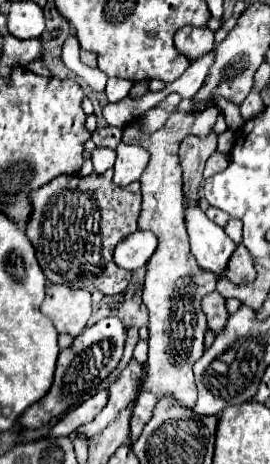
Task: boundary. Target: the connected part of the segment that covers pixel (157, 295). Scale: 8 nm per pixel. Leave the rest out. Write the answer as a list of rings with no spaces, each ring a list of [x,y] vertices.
[[[178,93],[166,95],[160,103],[162,109],[170,113],[170,121],[158,133],[146,137],[140,133],[138,123],[130,123],[124,129],[122,141],[136,141],[144,149],[150,151],[148,167],[142,173],[142,213],[138,217],[138,229],[152,231],[158,237],[156,253],[148,261],[146,281],[142,289],[144,305],[150,311],[148,321],[148,377],[142,383],[140,395],[136,399],[136,407],[132,411],[132,441],[138,439],[144,425],[150,421],[150,413],[154,403],[162,393],[172,393],[182,401],[186,407],[194,407],[196,403],[196,383],[194,383],[194,363],[204,353],[204,335],[206,335],[206,317],[200,309],[200,301],[204,295],[212,293],[216,287],[218,277],[198,269],[194,255],[190,253],[190,241],[186,233],[184,221],[184,195],[182,195],[182,169],[178,165],[178,147],[184,137],[202,133],[204,137],[210,135],[214,123],[220,115],[220,107],[210,107],[210,111],[198,113],[198,117],[186,117],[186,113],[176,113],[178,103],[182,97]]]

